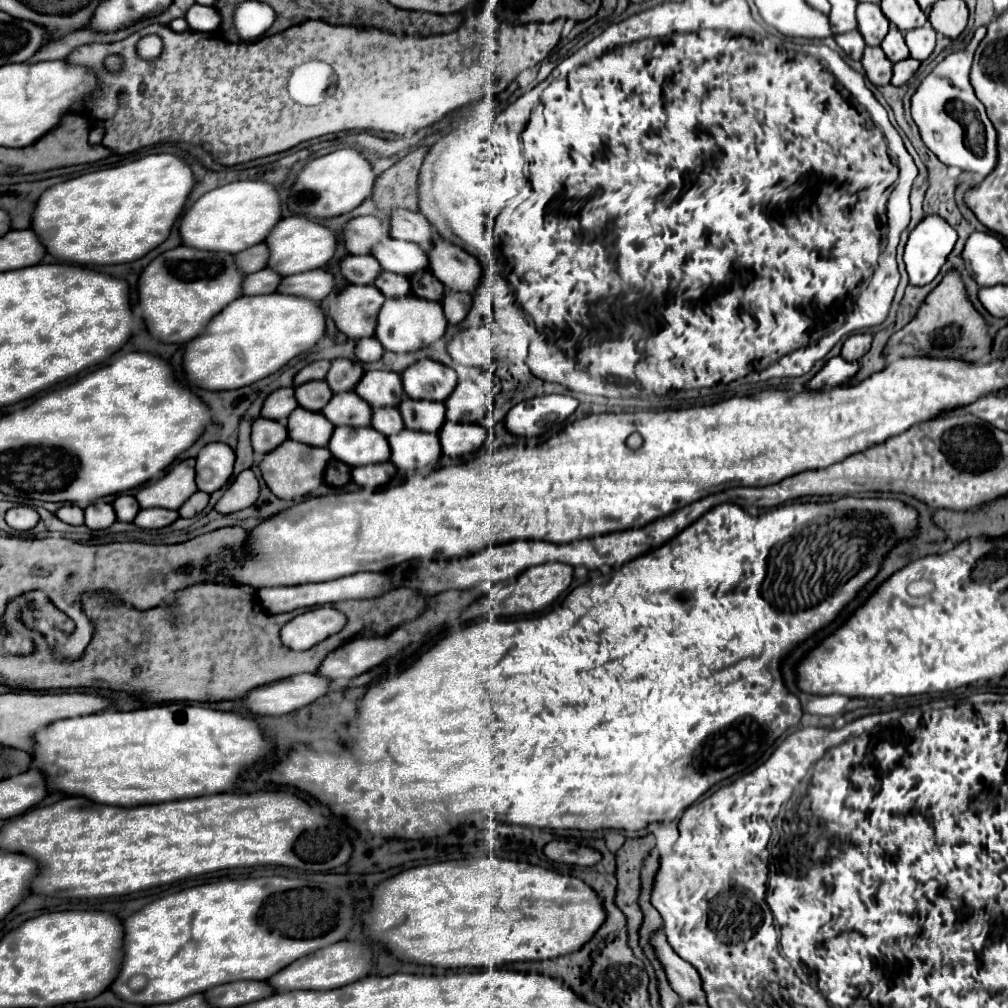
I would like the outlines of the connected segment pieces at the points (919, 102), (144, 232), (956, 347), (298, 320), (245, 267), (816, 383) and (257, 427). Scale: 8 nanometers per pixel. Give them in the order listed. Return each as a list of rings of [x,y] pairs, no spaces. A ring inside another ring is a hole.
[[[972,46],[948,54],[916,88],[910,108],[924,146],[932,150],[942,164],[988,176],[998,162],[996,130],[992,122],[986,120],[988,116],[984,112],[984,104],[976,98],[970,84],[972,56]]]
[[[144,156],[44,190],[36,200],[30,228],[36,230],[48,254],[70,264],[108,266],[134,262],[168,238],[192,186],[192,170],[178,156]]]
[[[950,270],[942,282],[928,294],[928,298],[924,300],[924,304],[920,306],[918,314],[914,316],[914,320],[910,320],[902,330],[898,330],[886,346],[886,354],[894,352],[894,356],[932,356],[932,358],[964,358],[970,362],[978,362],[984,356],[990,354],[992,348],[992,338],[988,336],[988,324],[984,320],[982,314],[976,312],[976,308],[972,306],[972,302],[968,300],[964,282],[960,278],[958,270]]]
[[[284,294],[240,296],[220,316],[208,322],[208,328],[184,348],[182,370],[190,386],[220,392],[250,386],[276,370],[290,358],[312,348],[326,330],[320,306],[312,300]]]
[[[256,244],[256,246],[246,248],[244,252],[236,254],[236,266],[244,274],[252,274],[252,272],[258,272],[260,268],[266,268],[266,262],[268,262],[266,244]]]
[[[832,358],[826,362],[826,366],[808,382],[808,388],[812,390],[820,390],[824,384],[830,386],[840,386],[844,382],[848,382],[856,372],[858,372],[860,364],[858,362],[848,362],[844,358]]]
[[[256,418],[254,424],[252,424],[252,448],[254,448],[256,454],[272,452],[286,438],[288,438],[286,428],[276,420]]]

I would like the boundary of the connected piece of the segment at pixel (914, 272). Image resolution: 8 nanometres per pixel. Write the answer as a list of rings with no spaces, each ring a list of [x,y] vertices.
[[[926,216],[908,238],[904,262],[912,286],[930,284],[954,248],[956,230],[940,216]]]

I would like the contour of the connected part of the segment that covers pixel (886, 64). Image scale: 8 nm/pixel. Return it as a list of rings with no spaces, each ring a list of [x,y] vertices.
[[[866,46],[864,56],[862,56],[860,62],[864,66],[864,72],[866,72],[868,80],[874,86],[884,86],[884,84],[890,82],[890,78],[892,78],[892,62],[884,56],[882,48]]]

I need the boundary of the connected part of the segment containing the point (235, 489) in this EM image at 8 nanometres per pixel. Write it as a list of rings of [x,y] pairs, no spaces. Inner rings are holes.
[[[244,470],[234,478],[230,488],[218,500],[216,512],[232,514],[232,512],[244,510],[244,508],[248,508],[248,506],[252,506],[256,502],[258,494],[260,494],[260,486],[258,486],[258,480],[256,480],[254,472]]]

